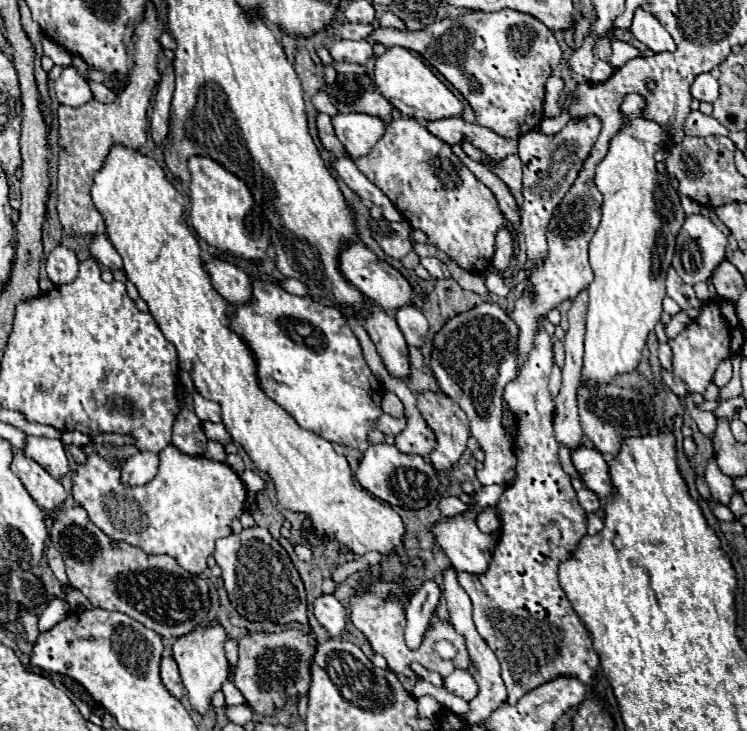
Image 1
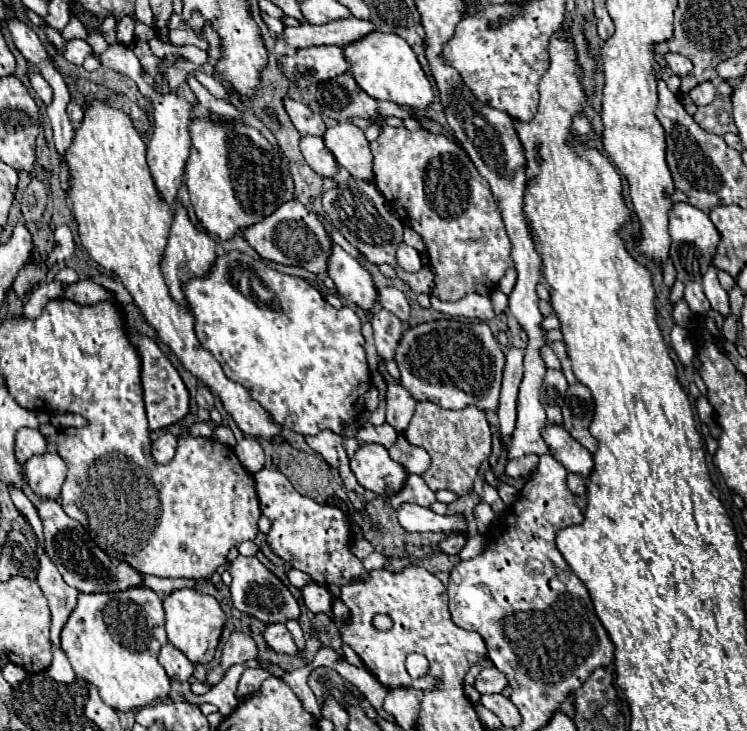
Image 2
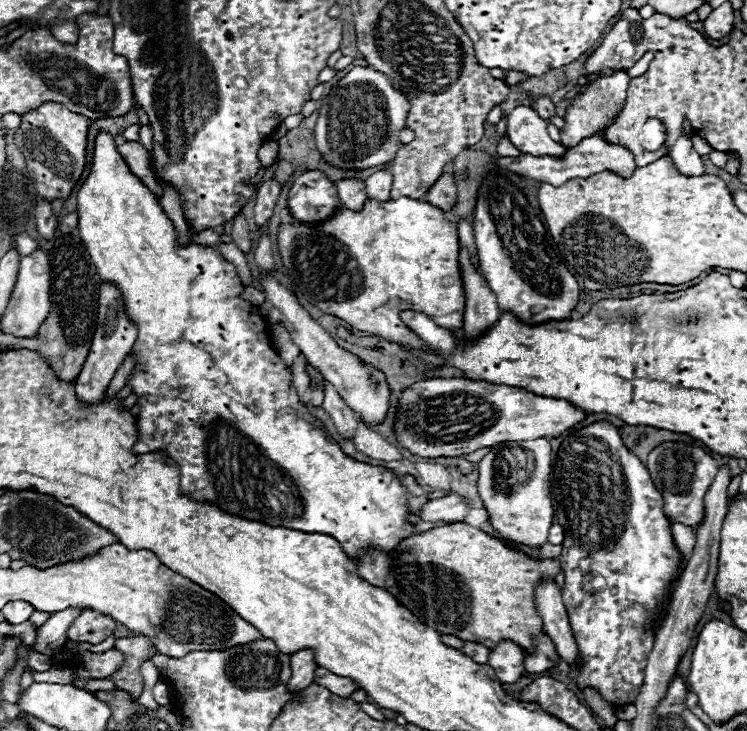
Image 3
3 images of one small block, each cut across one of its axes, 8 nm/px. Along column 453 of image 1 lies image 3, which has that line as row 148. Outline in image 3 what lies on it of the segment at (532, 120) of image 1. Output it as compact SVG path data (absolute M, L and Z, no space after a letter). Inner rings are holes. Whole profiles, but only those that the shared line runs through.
M46 102L36 110L22 116L22 124L14 132L16 146L26 158L28 176L34 182L36 192L46 200L66 198L78 184L86 164L86 128L88 118L70 112L64 104Z

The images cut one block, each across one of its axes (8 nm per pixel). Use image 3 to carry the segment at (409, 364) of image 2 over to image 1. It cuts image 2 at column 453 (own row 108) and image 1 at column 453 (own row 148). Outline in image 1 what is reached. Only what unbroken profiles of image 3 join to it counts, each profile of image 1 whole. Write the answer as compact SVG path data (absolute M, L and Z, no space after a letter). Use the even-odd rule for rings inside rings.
M482 302L480 306L448 320L434 338L430 360L434 378L440 390L454 398L466 412L470 432L486 454L484 470L476 472L480 484L508 486L514 480L516 456L512 452L512 442L502 428L502 392L504 386L518 376L518 332L516 322L496 302ZM496 358L500 358L500 370ZM496 374L500 374L500 398L494 398Z

